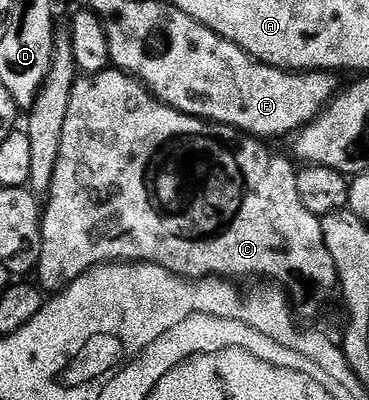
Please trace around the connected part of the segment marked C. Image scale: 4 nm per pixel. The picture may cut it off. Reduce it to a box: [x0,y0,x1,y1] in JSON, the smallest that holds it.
[36,66,338,316]

